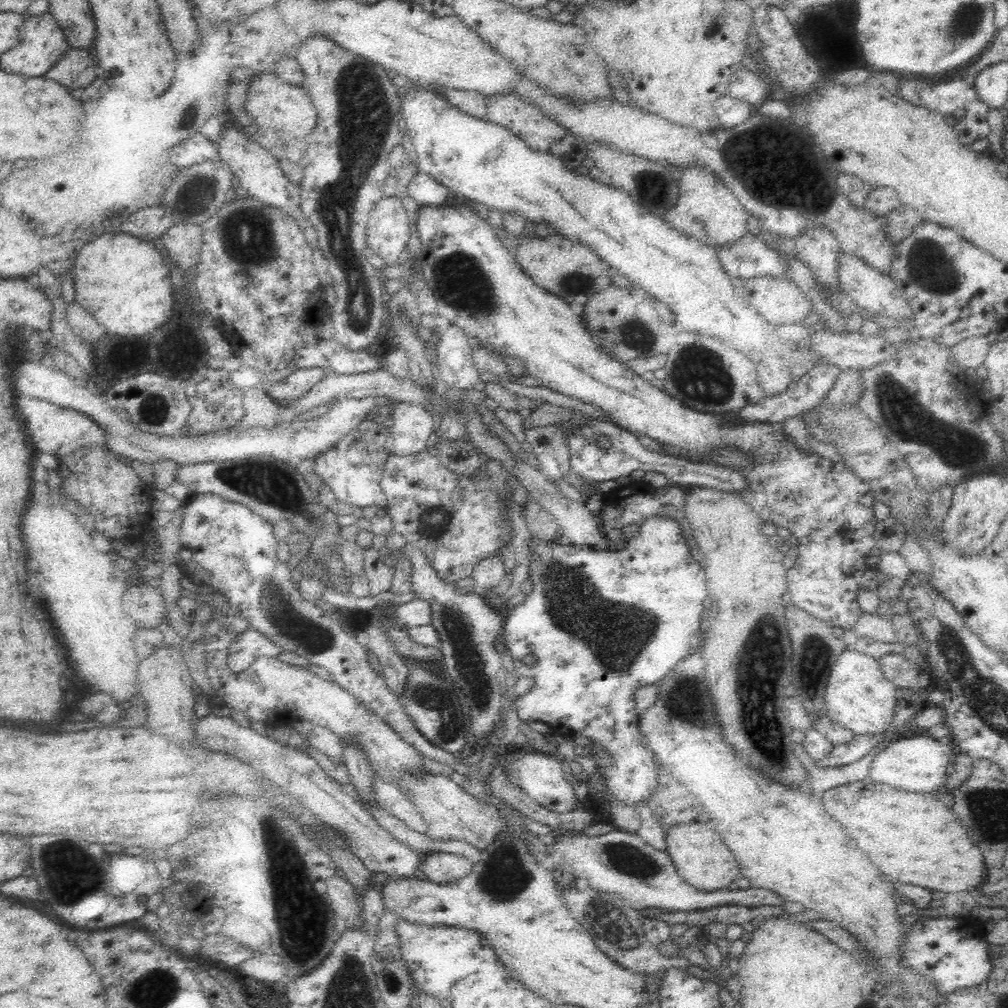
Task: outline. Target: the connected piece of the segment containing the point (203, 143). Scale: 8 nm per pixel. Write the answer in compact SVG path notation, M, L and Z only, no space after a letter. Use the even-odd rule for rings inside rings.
M194 134L192 138L170 150L170 162L174 171L189 168L196 163L216 160L220 160L219 146L213 134L212 142L202 134Z

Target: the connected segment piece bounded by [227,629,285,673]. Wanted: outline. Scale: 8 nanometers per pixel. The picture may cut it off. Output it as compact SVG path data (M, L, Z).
M249 629L238 634L229 649L227 666L235 673L250 667L259 657L285 657L282 648L258 630Z

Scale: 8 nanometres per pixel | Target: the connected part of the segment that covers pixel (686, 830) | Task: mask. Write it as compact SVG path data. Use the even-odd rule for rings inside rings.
M691 822L690 824L672 825L666 827L666 851L676 865L678 874L686 883L694 888L714 892L728 889L742 883L740 867L730 849L725 845L720 832L714 826L706 823Z

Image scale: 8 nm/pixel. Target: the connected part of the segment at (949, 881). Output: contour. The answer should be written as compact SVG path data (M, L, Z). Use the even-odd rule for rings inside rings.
M868 776L862 782L852 782L848 786L826 790L822 802L828 814L848 830L850 838L854 838L856 844L874 862L880 862L880 866L884 866L884 876L888 876L888 880L936 890L934 894L937 897L945 893L973 893L984 882L987 869L982 850L968 838L956 814L950 808L946 808L940 800L936 800L934 794L916 794L916 792L896 790L894 787L890 788L882 783L872 782Z

